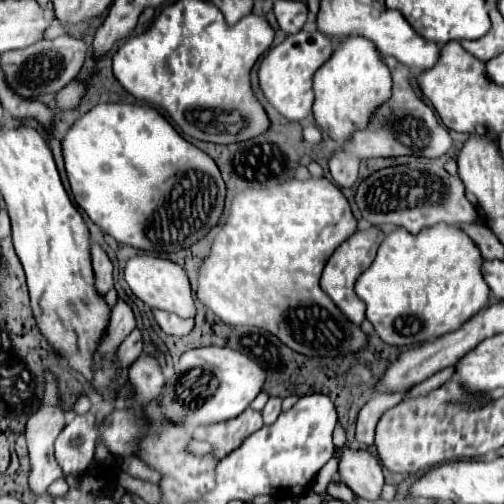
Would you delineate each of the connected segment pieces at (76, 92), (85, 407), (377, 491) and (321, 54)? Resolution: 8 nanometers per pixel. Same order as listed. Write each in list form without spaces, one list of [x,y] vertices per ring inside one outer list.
[[[72,82],[72,84],[68,84],[64,90],[58,92],[58,106],[60,106],[62,110],[70,110],[70,108],[74,108],[74,106],[80,102],[82,94],[84,94],[84,84]]]
[[[84,392],[84,394],[78,396],[78,400],[74,404],[74,414],[86,414],[90,410],[92,410],[92,400],[90,400],[88,392]]]
[[[342,446],[340,474],[344,484],[364,500],[380,500],[384,488],[382,464],[368,450]]]
[[[300,30],[298,34],[286,36],[286,40],[270,48],[258,64],[258,84],[264,98],[286,118],[286,120],[304,120],[312,112],[312,74],[318,66],[332,54],[334,46],[328,36],[318,30]]]

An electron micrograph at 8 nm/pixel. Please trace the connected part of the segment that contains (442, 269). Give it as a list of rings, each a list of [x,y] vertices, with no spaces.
[[[436,224],[420,234],[410,234],[404,228],[396,228],[386,234],[378,248],[372,266],[362,272],[356,282],[356,294],[366,304],[366,318],[372,322],[376,334],[390,346],[416,346],[426,340],[440,338],[452,330],[458,330],[472,314],[480,312],[488,300],[488,284],[480,274],[480,250],[470,242],[468,234],[450,224]]]

